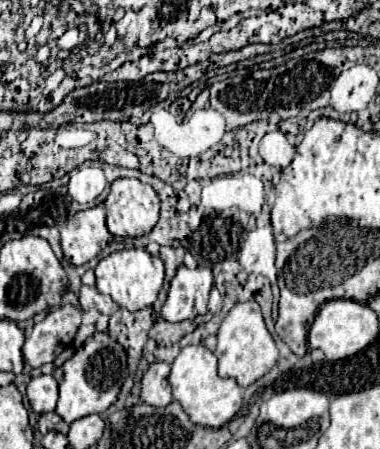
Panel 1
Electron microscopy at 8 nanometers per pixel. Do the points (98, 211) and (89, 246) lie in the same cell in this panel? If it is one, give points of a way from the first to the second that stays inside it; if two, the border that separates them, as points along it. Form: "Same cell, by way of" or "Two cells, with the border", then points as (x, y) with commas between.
Same cell, by way of (85, 226)

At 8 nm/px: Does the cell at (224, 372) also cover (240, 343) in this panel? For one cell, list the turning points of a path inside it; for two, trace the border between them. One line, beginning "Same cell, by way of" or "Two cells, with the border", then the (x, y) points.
Same cell, by way of (231, 358)

